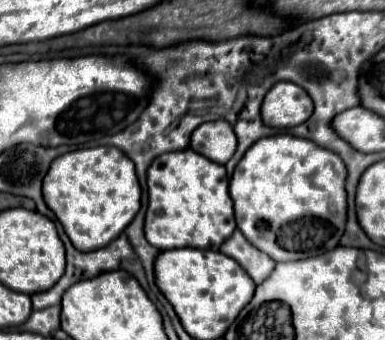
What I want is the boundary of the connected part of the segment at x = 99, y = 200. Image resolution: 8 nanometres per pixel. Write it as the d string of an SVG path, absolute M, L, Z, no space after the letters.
M92 147L56 157L42 181L46 205L80 251L100 249L114 241L140 209L140 185L134 163L118 147Z

